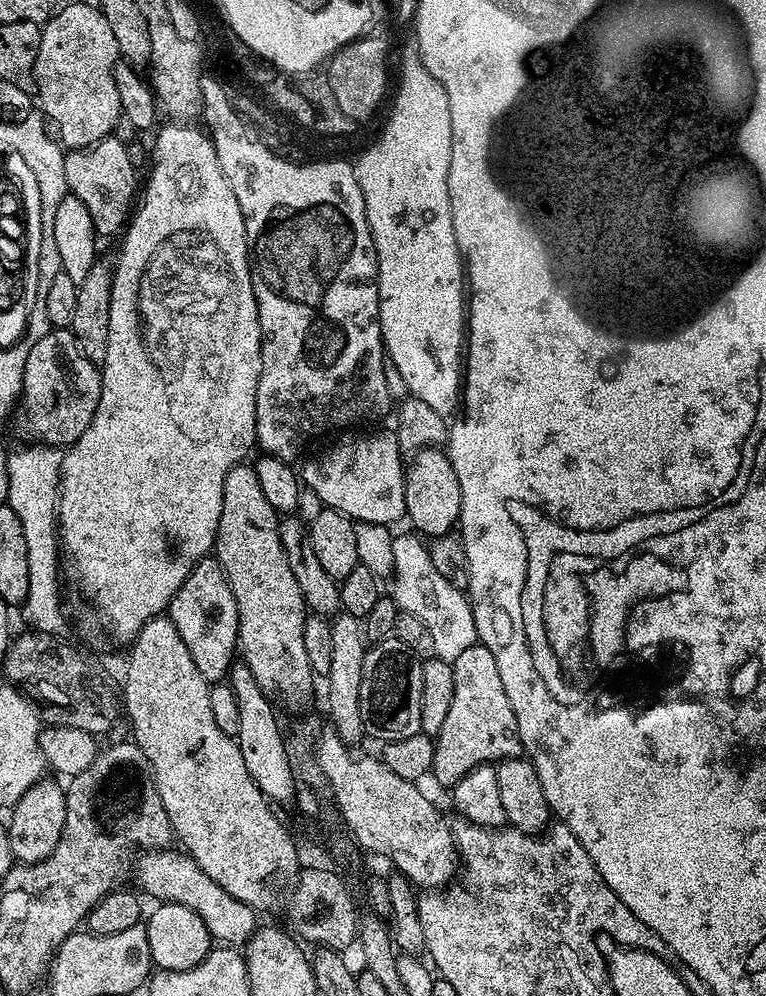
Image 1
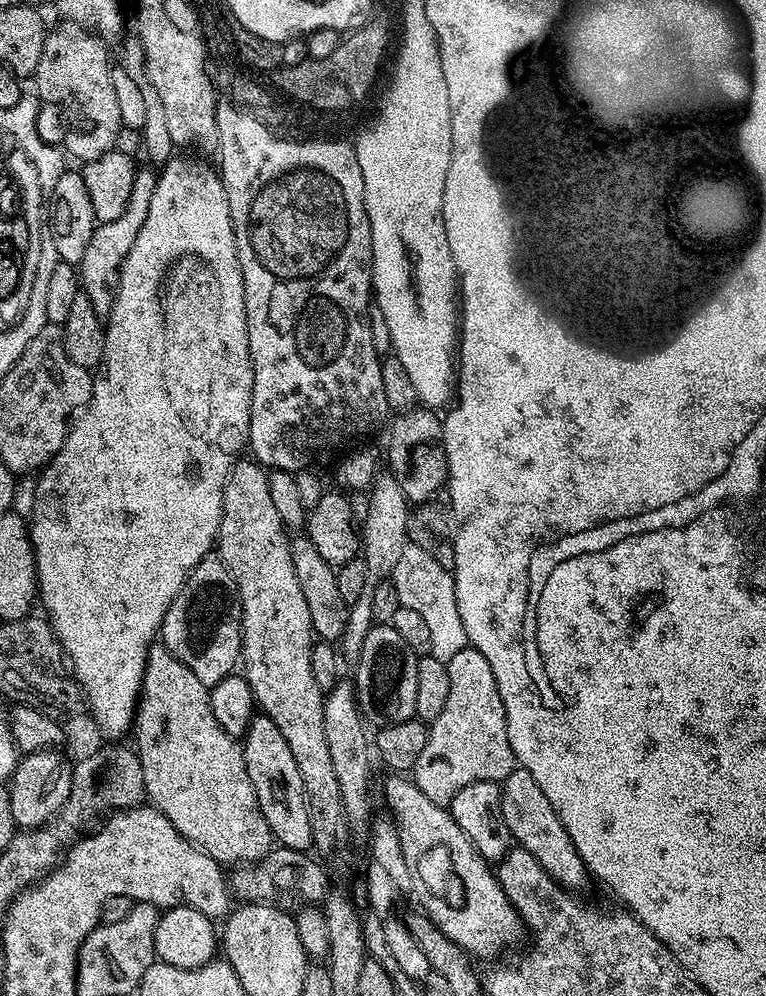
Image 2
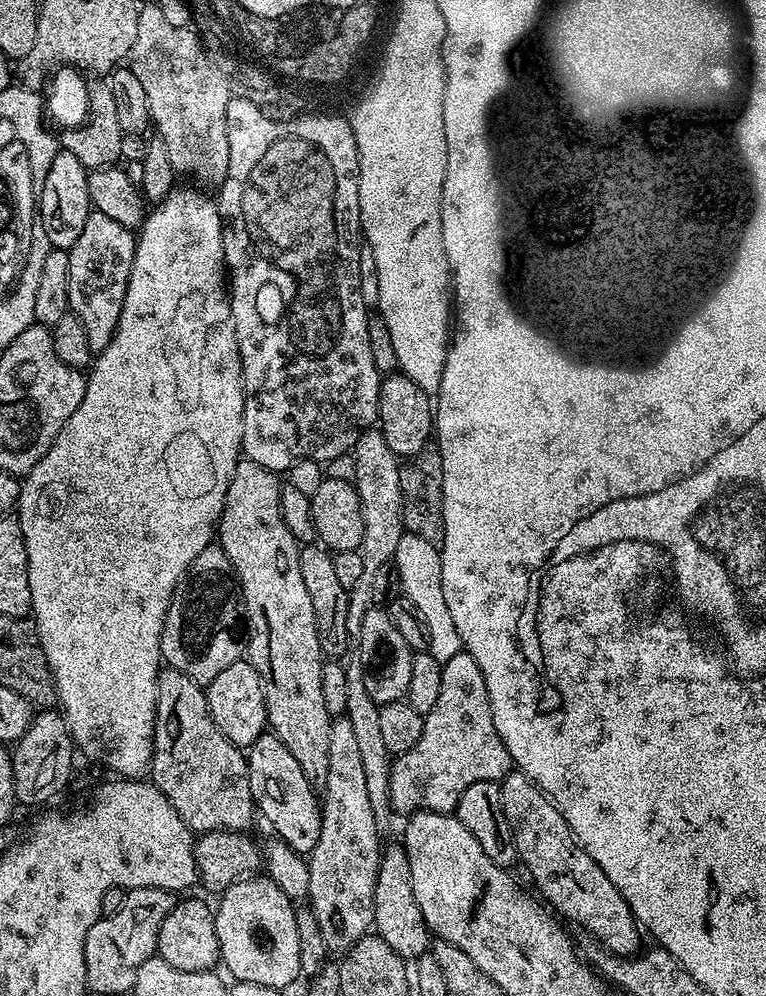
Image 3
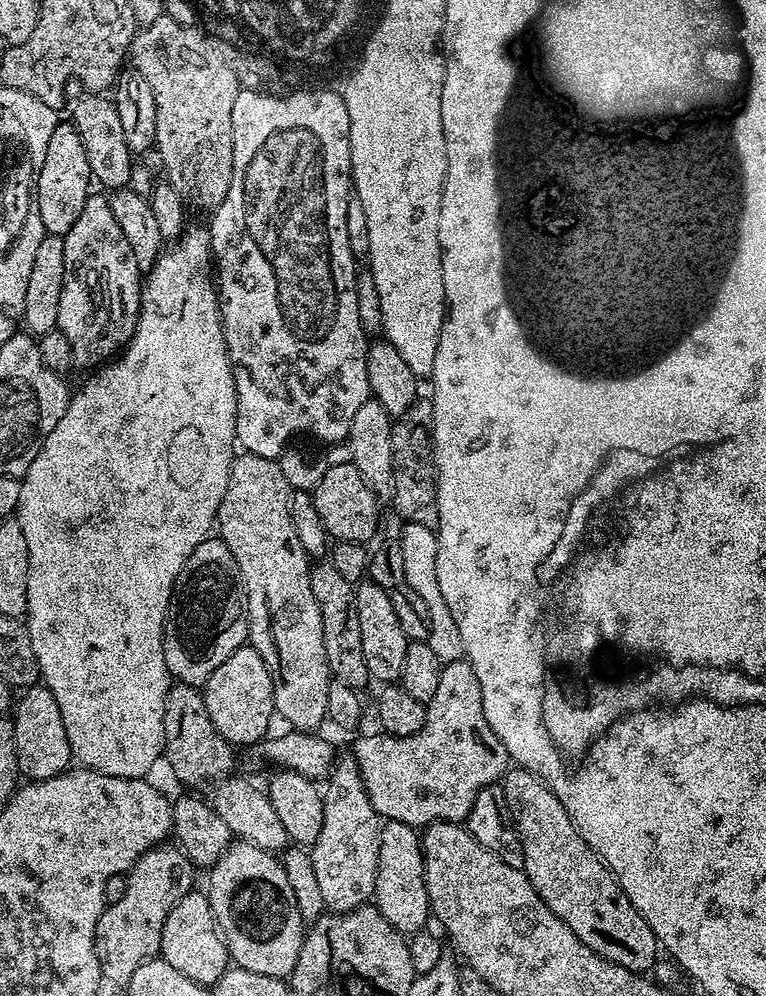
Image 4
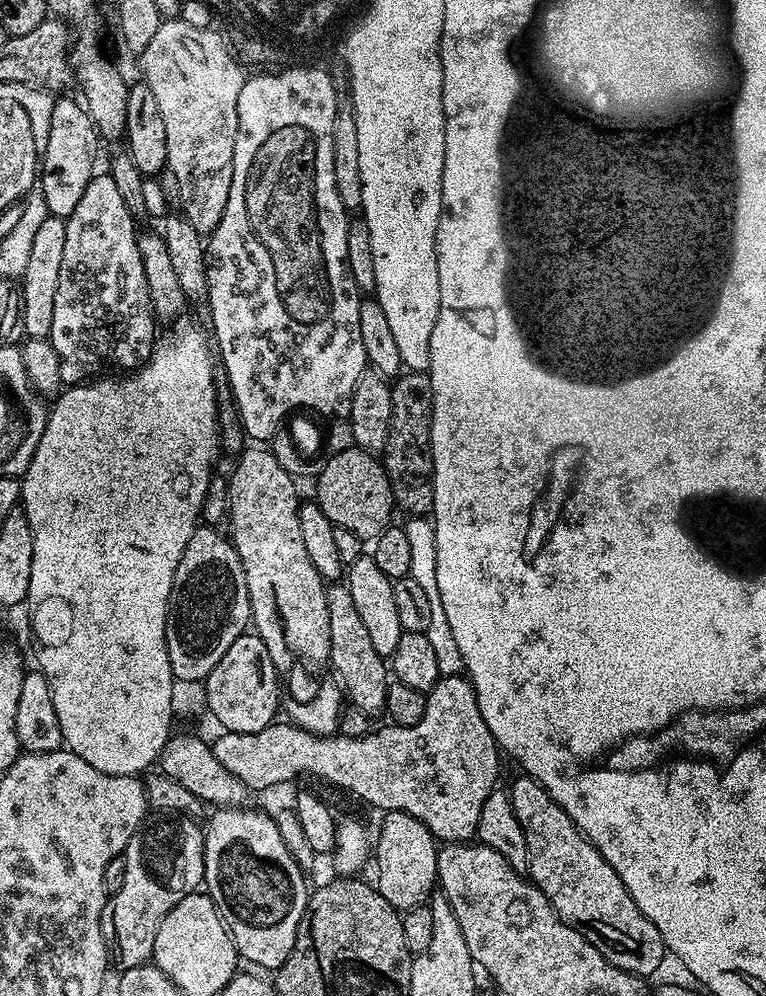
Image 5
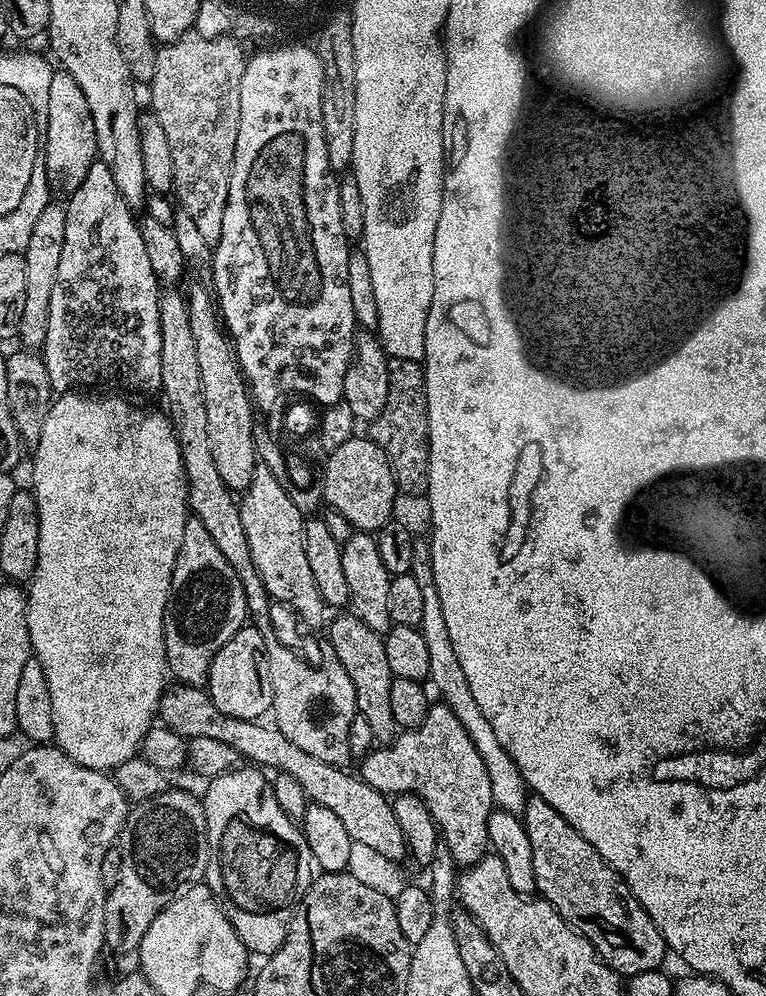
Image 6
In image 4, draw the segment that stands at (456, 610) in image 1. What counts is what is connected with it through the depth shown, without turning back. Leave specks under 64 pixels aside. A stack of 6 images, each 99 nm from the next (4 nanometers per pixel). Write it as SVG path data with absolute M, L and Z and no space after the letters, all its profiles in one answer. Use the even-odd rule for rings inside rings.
M405 523L404 529L398 533L398 539L402 546L402 562L404 562L404 583L409 584L422 599L426 601L426 607L430 610L430 634L428 645L434 654L442 658L460 658L464 656L462 646L462 634L458 634L458 626L450 614L450 606L446 606L446 598L442 598L442 590L438 590L438 538L436 528L430 526L418 526Z

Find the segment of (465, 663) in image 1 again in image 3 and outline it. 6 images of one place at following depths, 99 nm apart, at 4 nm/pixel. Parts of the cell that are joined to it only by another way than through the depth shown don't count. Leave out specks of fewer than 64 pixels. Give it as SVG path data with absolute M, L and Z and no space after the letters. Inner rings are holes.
M462 650L443 666L442 690L434 710L425 715L422 738L392 761L390 802L397 813L455 813L466 786L483 780L499 782L514 768L498 730L494 730L490 698L478 662Z

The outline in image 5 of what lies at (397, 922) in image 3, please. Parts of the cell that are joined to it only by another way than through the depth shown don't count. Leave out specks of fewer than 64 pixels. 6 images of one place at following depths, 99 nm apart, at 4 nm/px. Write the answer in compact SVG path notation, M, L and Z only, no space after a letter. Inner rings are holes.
M409 812L383 813L380 833L374 836L374 864L376 880L374 887L390 902L390 906L403 914L421 907L437 887L438 841L430 829Z

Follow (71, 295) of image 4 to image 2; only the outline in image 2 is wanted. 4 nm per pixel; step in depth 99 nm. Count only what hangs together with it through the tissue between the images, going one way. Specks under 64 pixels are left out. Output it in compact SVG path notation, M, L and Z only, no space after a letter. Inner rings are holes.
M141 171L134 178L134 190L130 190L130 202L126 202L126 210L122 210L122 215L114 218L114 222L97 223L96 229L90 234L90 243L86 245L86 254L82 254L82 262L78 266L80 286L102 318L107 317L114 306L120 271L126 262L126 254L130 254L130 246L134 246L134 238L138 238L138 230L142 230L142 222L146 222L155 185L156 176Z

